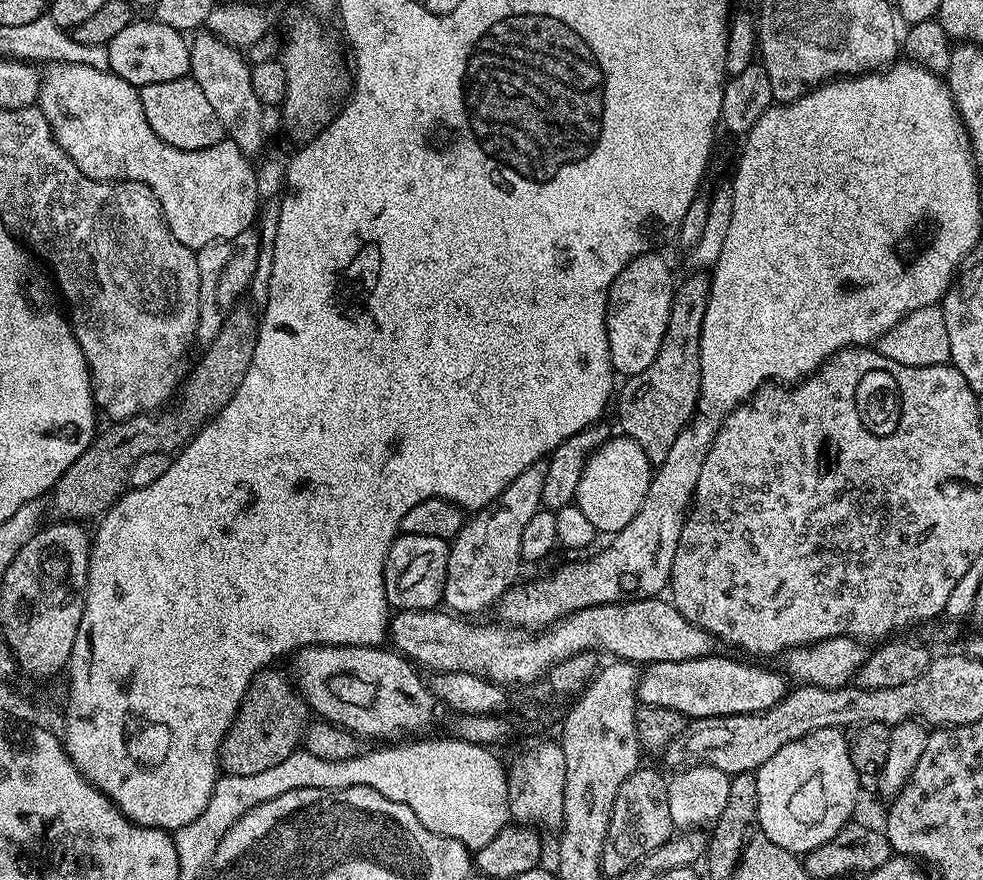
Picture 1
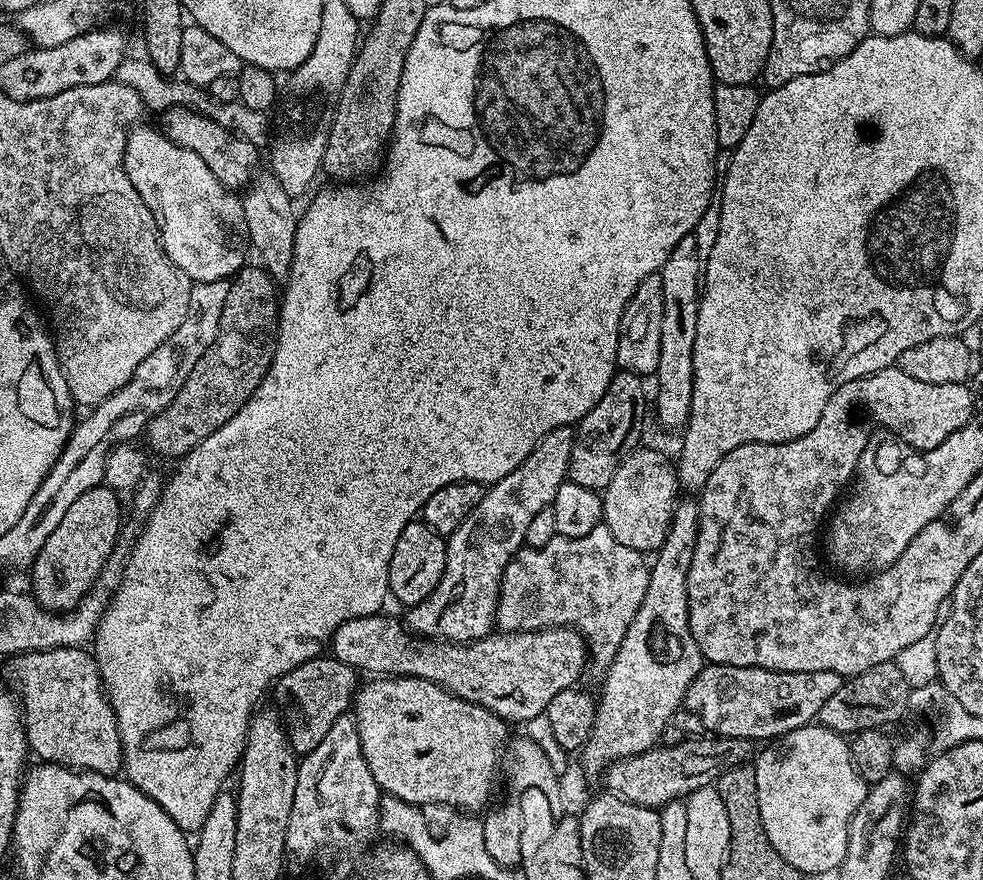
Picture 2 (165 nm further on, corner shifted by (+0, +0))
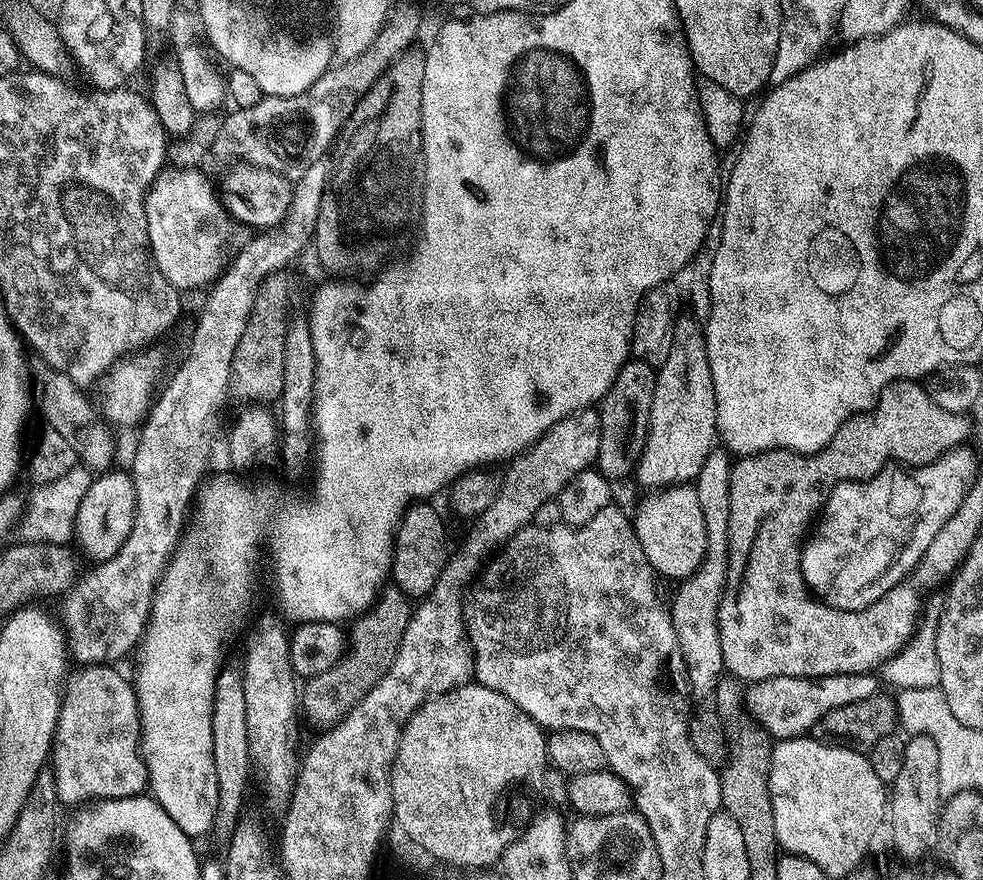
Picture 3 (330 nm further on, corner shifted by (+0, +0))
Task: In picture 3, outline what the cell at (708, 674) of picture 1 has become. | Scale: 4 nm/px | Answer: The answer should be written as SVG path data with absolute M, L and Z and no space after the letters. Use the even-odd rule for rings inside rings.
M866 672L818 676L811 680L793 676L766 678L757 684L747 685L743 693L743 705L749 715L767 730L769 736L776 740L792 740L796 736L811 733L811 728L815 729L821 718L830 714L830 710L838 710L838 706L877 695L875 679L875 675Z

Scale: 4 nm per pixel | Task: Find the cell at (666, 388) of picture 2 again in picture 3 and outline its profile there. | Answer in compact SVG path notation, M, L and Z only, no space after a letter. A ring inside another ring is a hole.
M680 314L674 322L670 354L664 365L656 369L648 437L640 463L636 465L635 479L640 479L648 490L695 481L698 470L702 470L702 462L706 462L717 440L714 378L710 374L704 329L695 316Z

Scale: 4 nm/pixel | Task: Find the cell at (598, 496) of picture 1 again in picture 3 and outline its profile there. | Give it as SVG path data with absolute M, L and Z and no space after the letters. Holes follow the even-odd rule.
M689 483L664 486L648 494L637 506L636 516L634 512L634 527L642 554L646 554L646 562L650 562L657 577L669 576L673 582L682 581L704 560L708 539L702 522L702 506L698 506L698 494Z

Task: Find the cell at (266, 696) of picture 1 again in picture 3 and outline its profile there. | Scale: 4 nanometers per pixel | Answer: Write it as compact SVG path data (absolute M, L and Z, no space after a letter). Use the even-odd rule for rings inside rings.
M388 586L381 591L375 605L351 625L353 628L352 632L350 628L346 655L334 666L330 666L330 670L303 681L300 708L307 723L309 720L316 730L333 728L353 706L362 702L364 695L383 678L386 670L390 670L412 610L409 597L399 588Z

